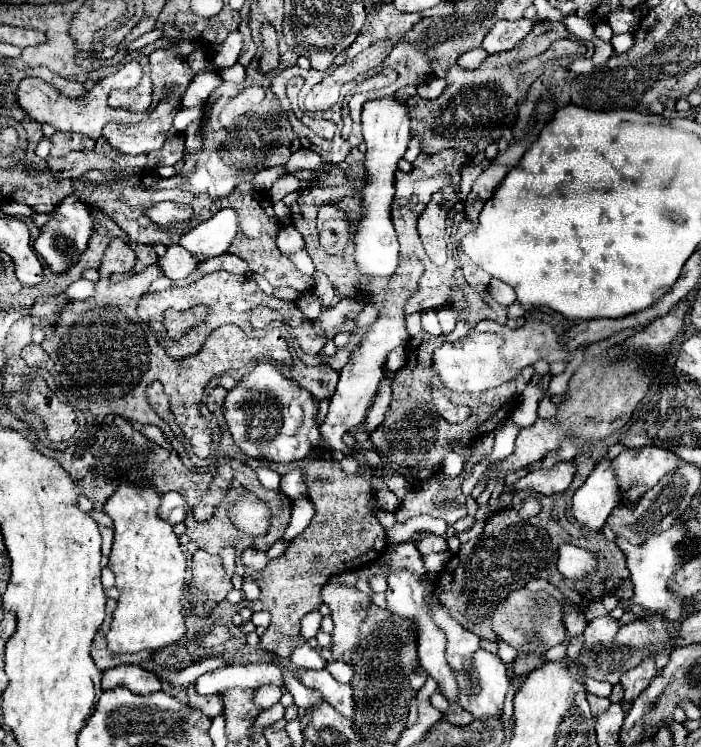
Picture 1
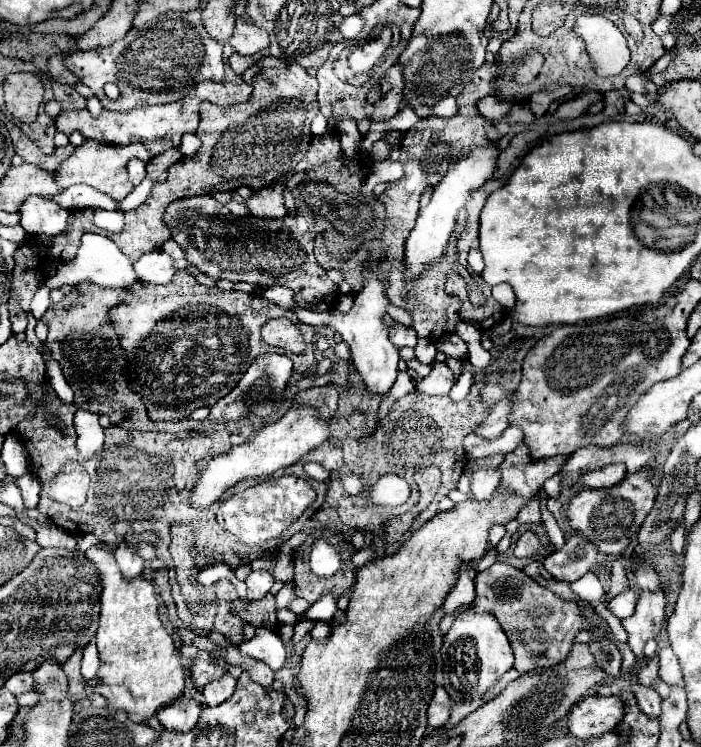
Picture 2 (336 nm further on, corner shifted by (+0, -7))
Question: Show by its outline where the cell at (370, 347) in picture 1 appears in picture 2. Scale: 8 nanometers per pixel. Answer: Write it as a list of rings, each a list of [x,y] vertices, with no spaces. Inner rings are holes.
[[[496,143],[480,147],[480,149],[472,149],[472,153],[462,157],[458,163],[454,163],[448,169],[448,173],[444,175],[444,179],[434,187],[428,207],[420,209],[420,215],[416,219],[416,227],[412,229],[412,233],[410,233],[410,237],[408,237],[406,245],[404,245],[406,283],[414,283],[422,275],[422,271],[426,271],[434,263],[440,263],[446,257],[448,241],[450,241],[450,237],[452,237],[452,233],[456,229],[456,215],[466,205],[470,195],[478,187],[482,187],[484,181],[488,181],[492,177],[498,153],[500,153],[500,149],[496,147]]]

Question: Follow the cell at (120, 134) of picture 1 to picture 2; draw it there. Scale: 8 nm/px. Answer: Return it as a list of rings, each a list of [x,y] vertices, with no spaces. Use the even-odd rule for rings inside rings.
[[[86,139],[80,147],[76,147],[76,151],[72,153],[72,157],[68,157],[68,161],[64,161],[64,165],[60,165],[60,169],[54,171],[58,187],[66,189],[74,183],[86,183],[106,195],[110,195],[114,201],[122,201],[130,191],[132,191],[132,183],[128,179],[126,173],[126,163],[130,159],[142,159],[142,161],[152,161],[154,155],[146,149],[144,143],[128,143],[128,145],[104,145],[98,143],[94,139]]]

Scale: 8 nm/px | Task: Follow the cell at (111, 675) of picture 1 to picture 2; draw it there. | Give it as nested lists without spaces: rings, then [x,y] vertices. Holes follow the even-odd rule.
[[[184,695],[172,701],[172,705],[166,705],[164,709],[156,711],[156,717],[160,719],[160,725],[170,731],[190,731],[196,727],[200,717],[202,705],[194,699],[186,699]]]

